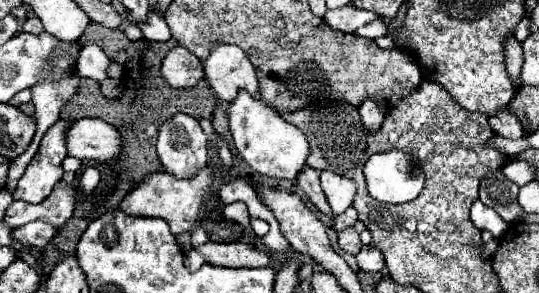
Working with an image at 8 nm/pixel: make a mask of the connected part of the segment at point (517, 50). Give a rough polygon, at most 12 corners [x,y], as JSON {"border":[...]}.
{"border":[[507,38],[507,72],[519,90],[519,72],[523,66],[521,44]]}

